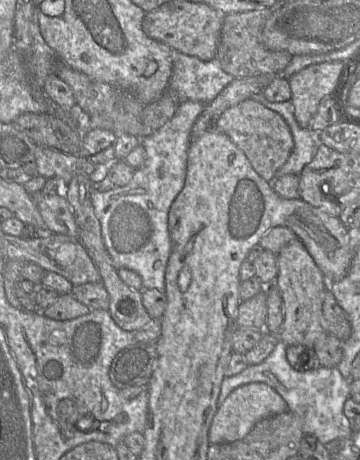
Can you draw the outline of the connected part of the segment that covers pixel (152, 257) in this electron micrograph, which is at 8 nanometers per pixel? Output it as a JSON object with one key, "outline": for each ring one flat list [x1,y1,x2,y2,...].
{"outline":[[181,102,174,116,163,127,141,139,146,150,145,160,127,185,107,192,92,189,91,202,100,222,107,252,116,268,126,268,139,274,143,290,164,291,165,271,172,248,168,213,184,187,191,130,206,105]]}

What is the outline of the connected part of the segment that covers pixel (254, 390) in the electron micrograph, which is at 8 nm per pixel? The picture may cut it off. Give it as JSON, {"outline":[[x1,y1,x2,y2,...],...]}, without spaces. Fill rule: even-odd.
{"outline":[[251,382,233,390,221,404,209,428,209,443,230,443,244,438,262,419,288,410,282,396,263,382]]}

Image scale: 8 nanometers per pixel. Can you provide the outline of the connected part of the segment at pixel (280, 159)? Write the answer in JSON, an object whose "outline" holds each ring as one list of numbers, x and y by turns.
{"outline":[[246,99,225,110,214,127,226,134,244,152,253,169,265,181,273,179,289,158,294,146,290,128,283,117,254,99]]}

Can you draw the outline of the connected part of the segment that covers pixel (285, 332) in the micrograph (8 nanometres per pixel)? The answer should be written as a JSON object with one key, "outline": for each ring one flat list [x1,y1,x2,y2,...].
{"outline":[[298,238,284,245,276,257,278,272,275,282,284,305,284,321,280,330,280,339,287,346,304,345,312,348,321,336,328,334,322,317,322,304,326,290,330,290,331,282,326,280]]}

